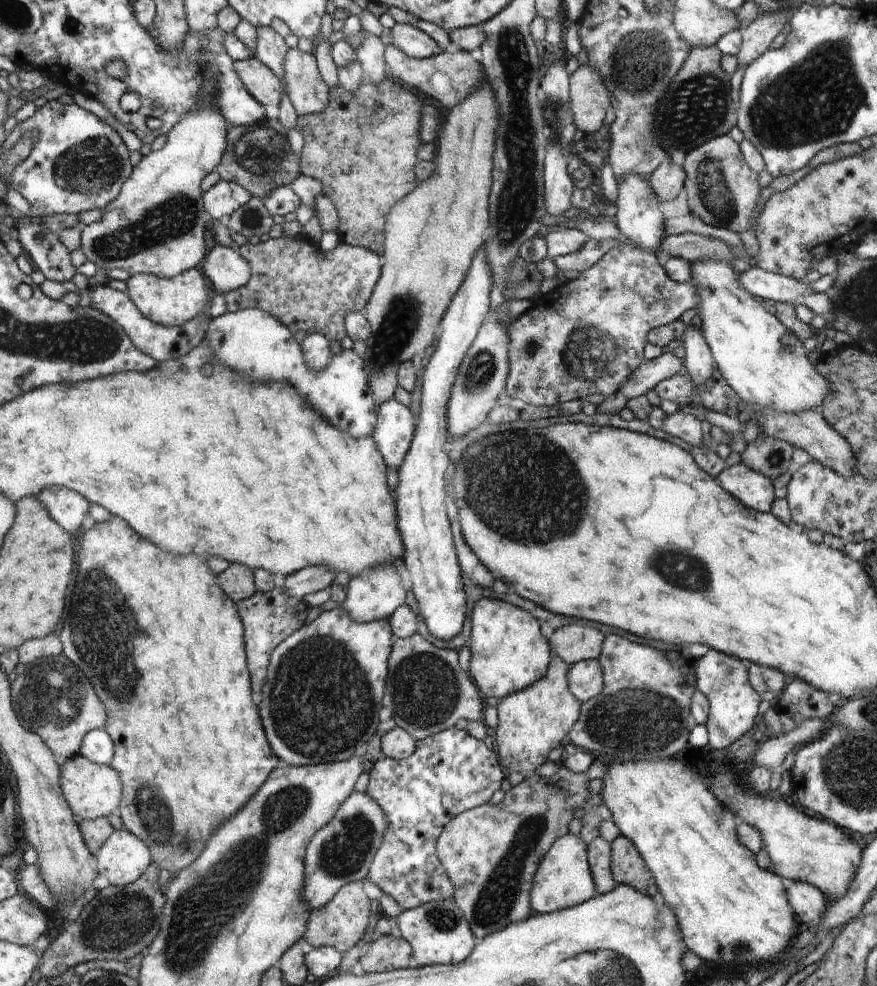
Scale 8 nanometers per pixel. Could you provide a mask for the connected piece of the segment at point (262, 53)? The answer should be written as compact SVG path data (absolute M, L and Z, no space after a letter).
M270 26L256 27L257 41L255 57L265 64L281 80L283 90L285 86L284 61L289 47L284 39Z

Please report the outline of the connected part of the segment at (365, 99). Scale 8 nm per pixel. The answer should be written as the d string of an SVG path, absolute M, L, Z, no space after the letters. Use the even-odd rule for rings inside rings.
M386 76L384 80L379 84L372 84L368 79L364 78L358 85L356 90L348 92L343 89L340 84L329 88L329 106L325 108L321 113L314 113L311 115L297 115L297 124L295 128L301 130L304 134L304 145L300 154L302 168L302 174L313 179L321 180L322 194L329 196L331 201L337 207L337 213L340 217L340 224L336 228L336 232L339 236L340 242L345 242L349 245L365 248L366 250L374 252L378 256L382 256L385 251L385 222L388 219L388 214L392 210L393 206L400 200L404 199L408 192L412 192L416 187L420 186L420 181L417 179L416 166L420 161L417 155L420 145L422 145L420 138L421 131L421 118L423 113L423 104L420 102L420 98L416 96L416 90L408 90L406 94L406 88L402 86L402 83L390 76Z

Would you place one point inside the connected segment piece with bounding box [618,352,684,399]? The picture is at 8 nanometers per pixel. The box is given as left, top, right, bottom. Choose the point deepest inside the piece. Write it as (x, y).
(652, 371)

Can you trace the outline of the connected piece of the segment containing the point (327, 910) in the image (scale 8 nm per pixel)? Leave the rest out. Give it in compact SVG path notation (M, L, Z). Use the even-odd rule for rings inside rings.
M356 881L345 884L325 907L313 910L308 914L309 922L304 936L308 944L314 948L332 947L343 954L362 938L362 934L368 926L368 918L370 918L370 902L362 888L362 883L363 881Z

